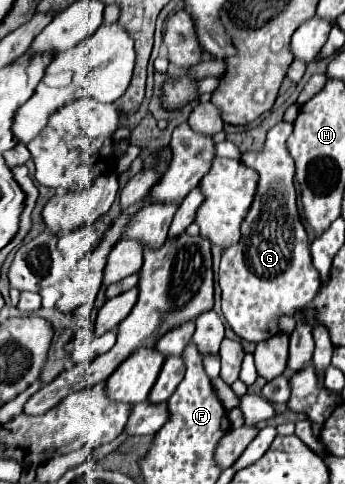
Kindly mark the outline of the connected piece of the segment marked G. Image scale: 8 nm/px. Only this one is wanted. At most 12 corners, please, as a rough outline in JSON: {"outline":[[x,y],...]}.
{"outline":[[292,123],[241,155],[258,193],[220,263],[222,313],[260,343],[320,287],[298,217]]}

